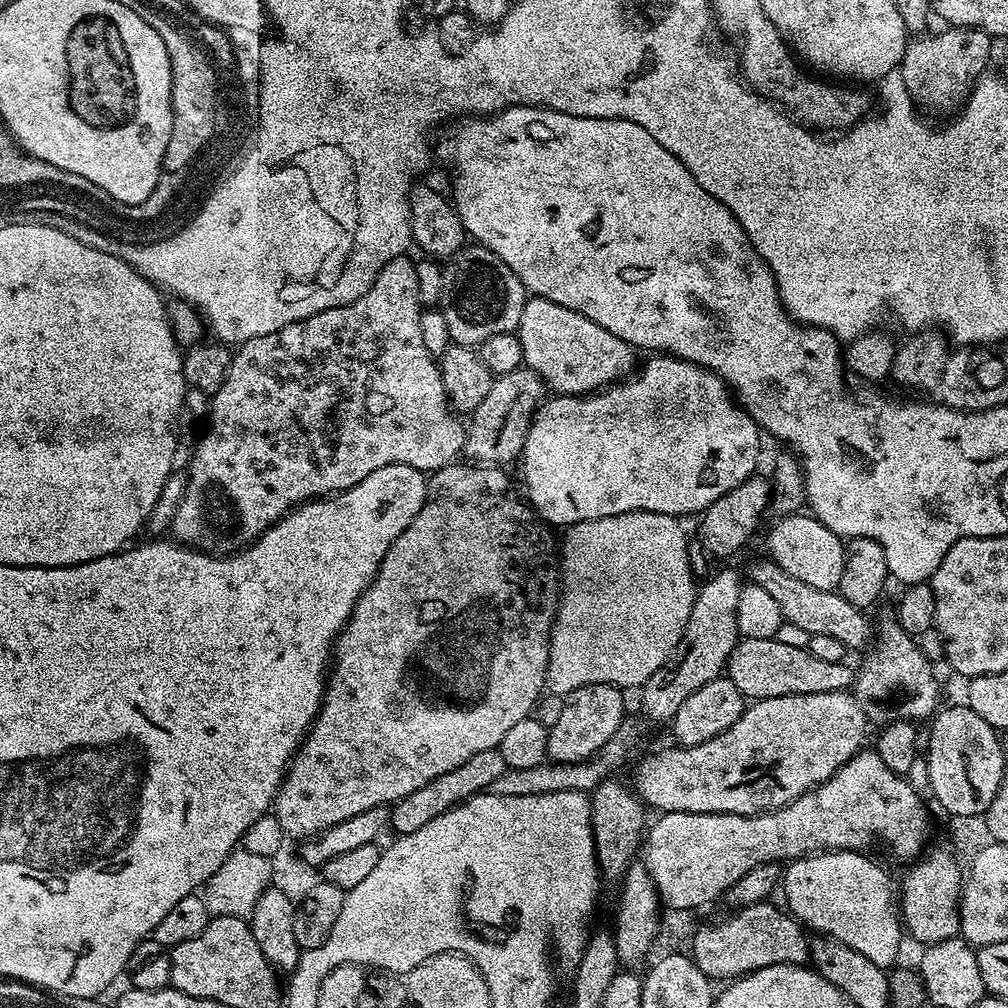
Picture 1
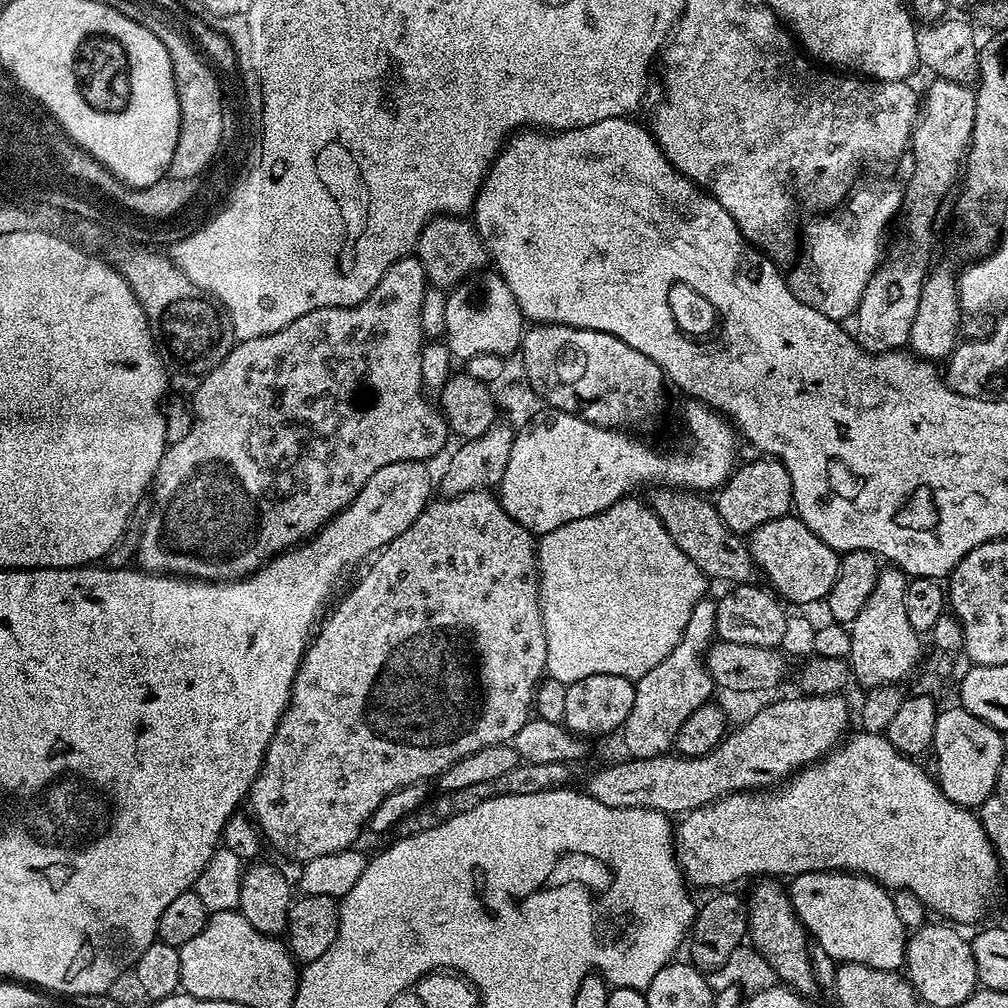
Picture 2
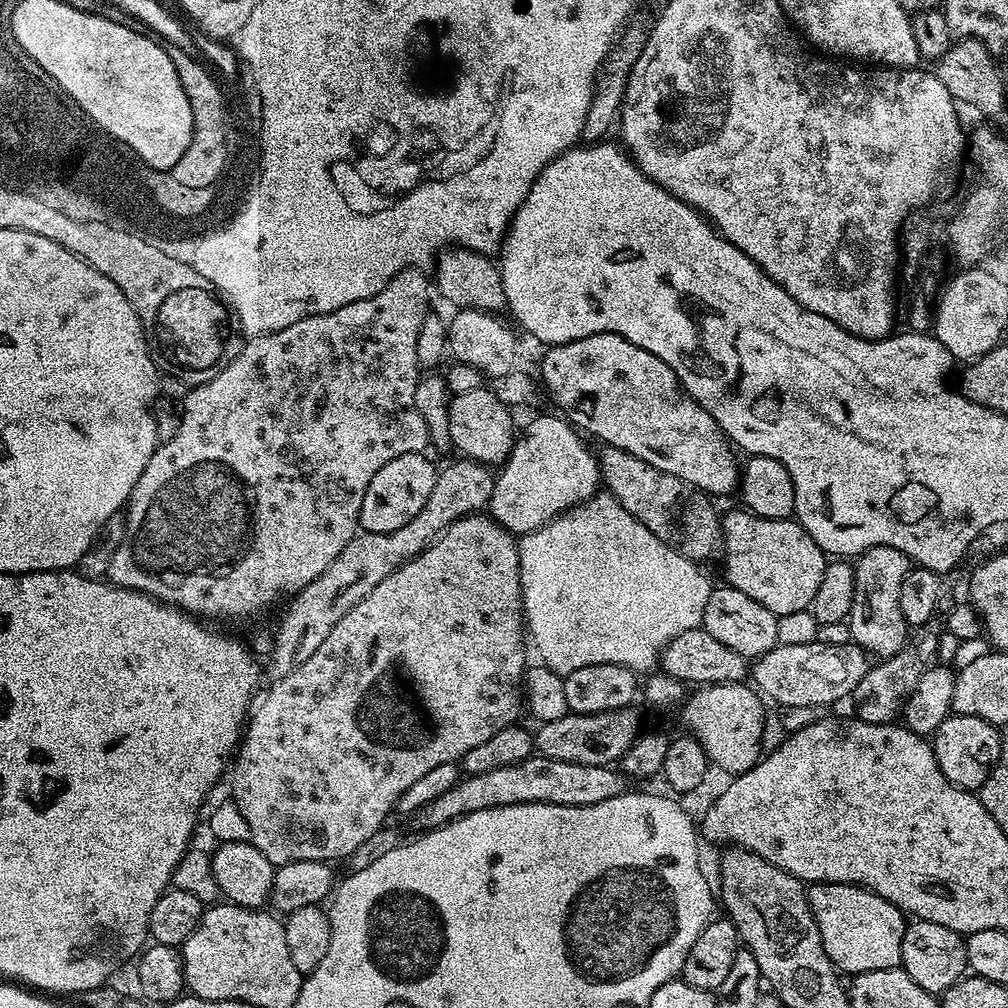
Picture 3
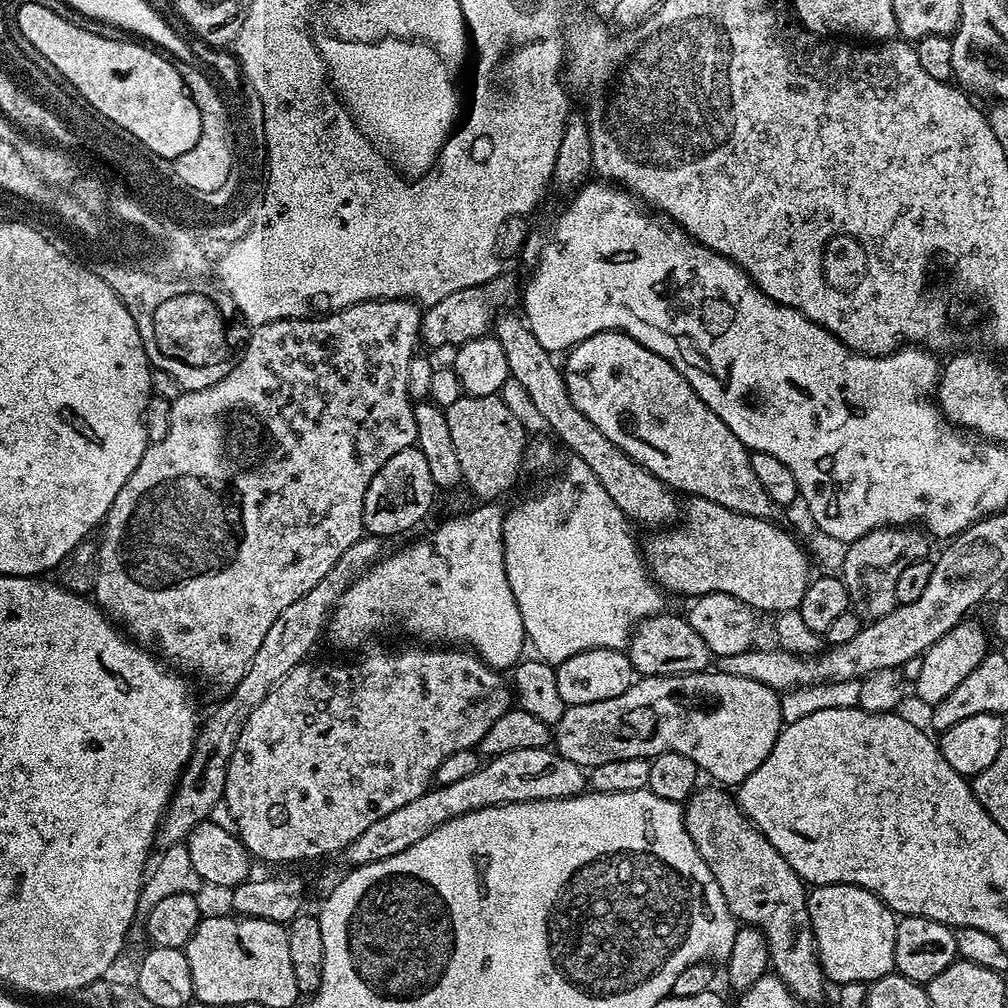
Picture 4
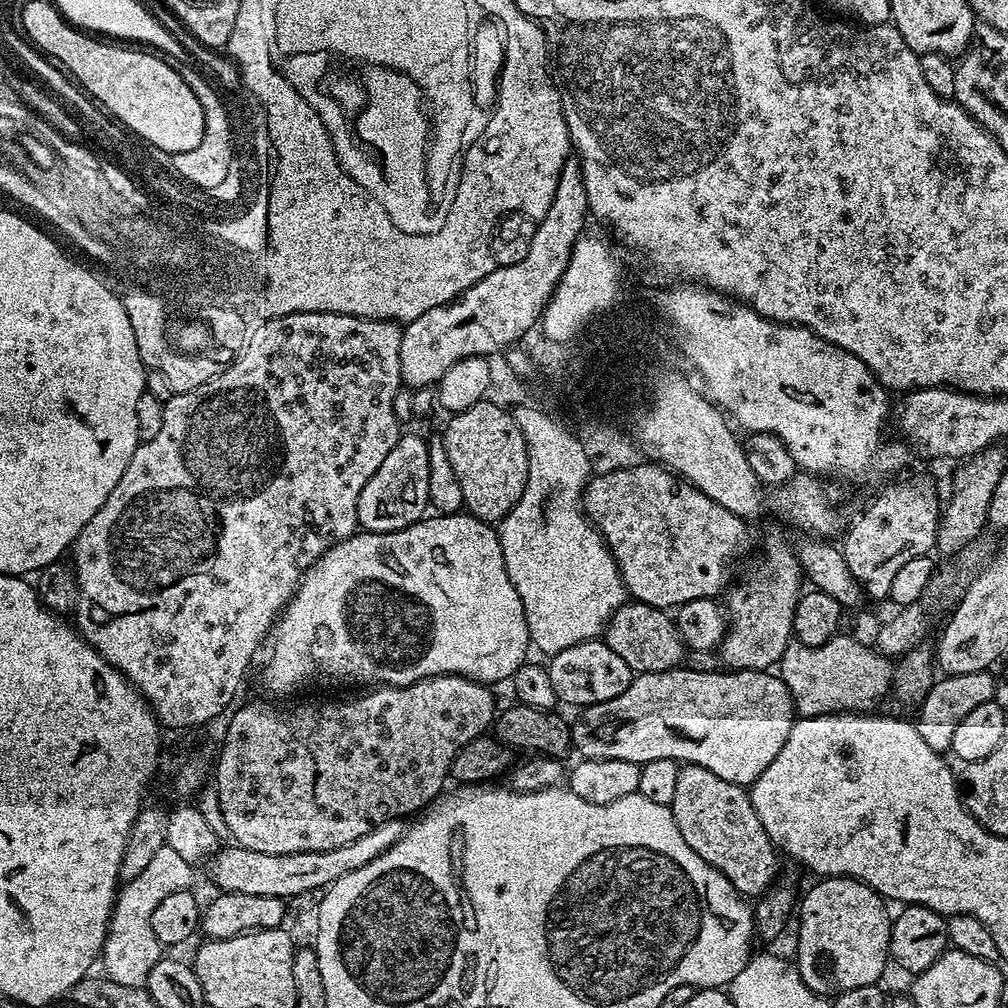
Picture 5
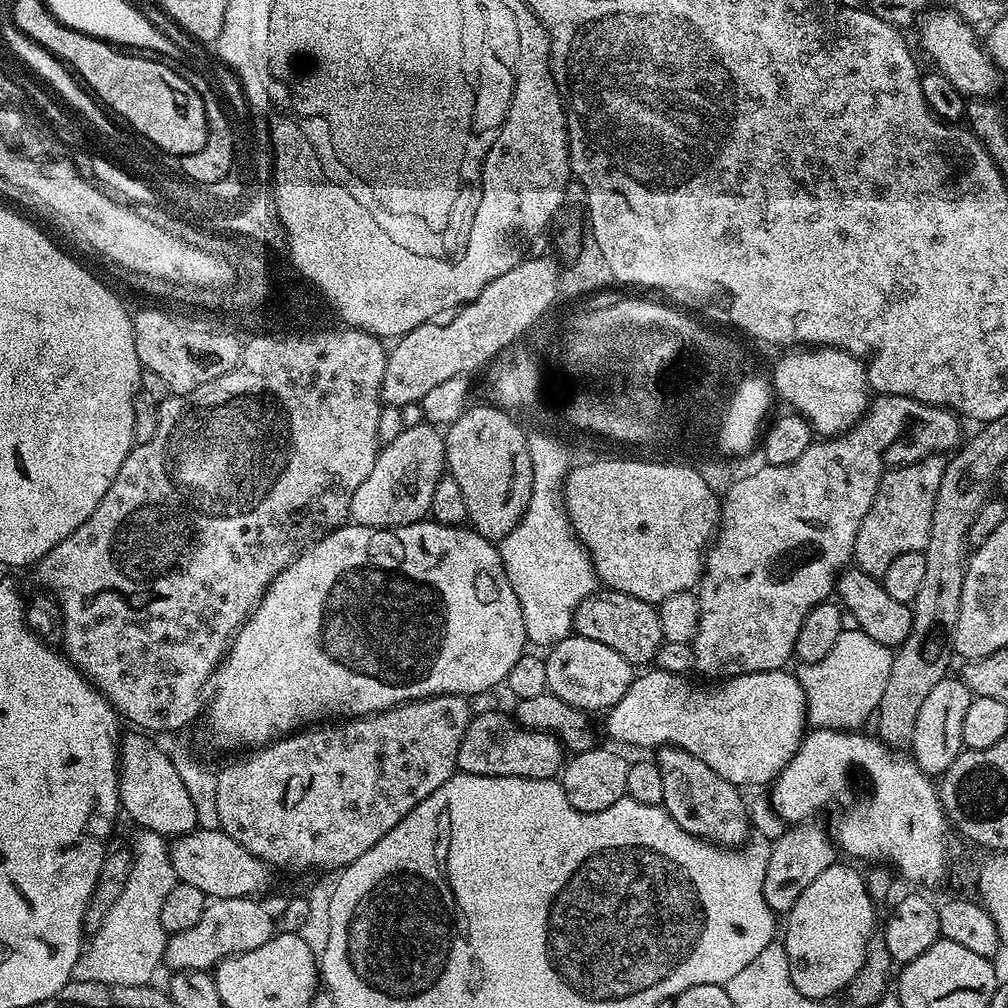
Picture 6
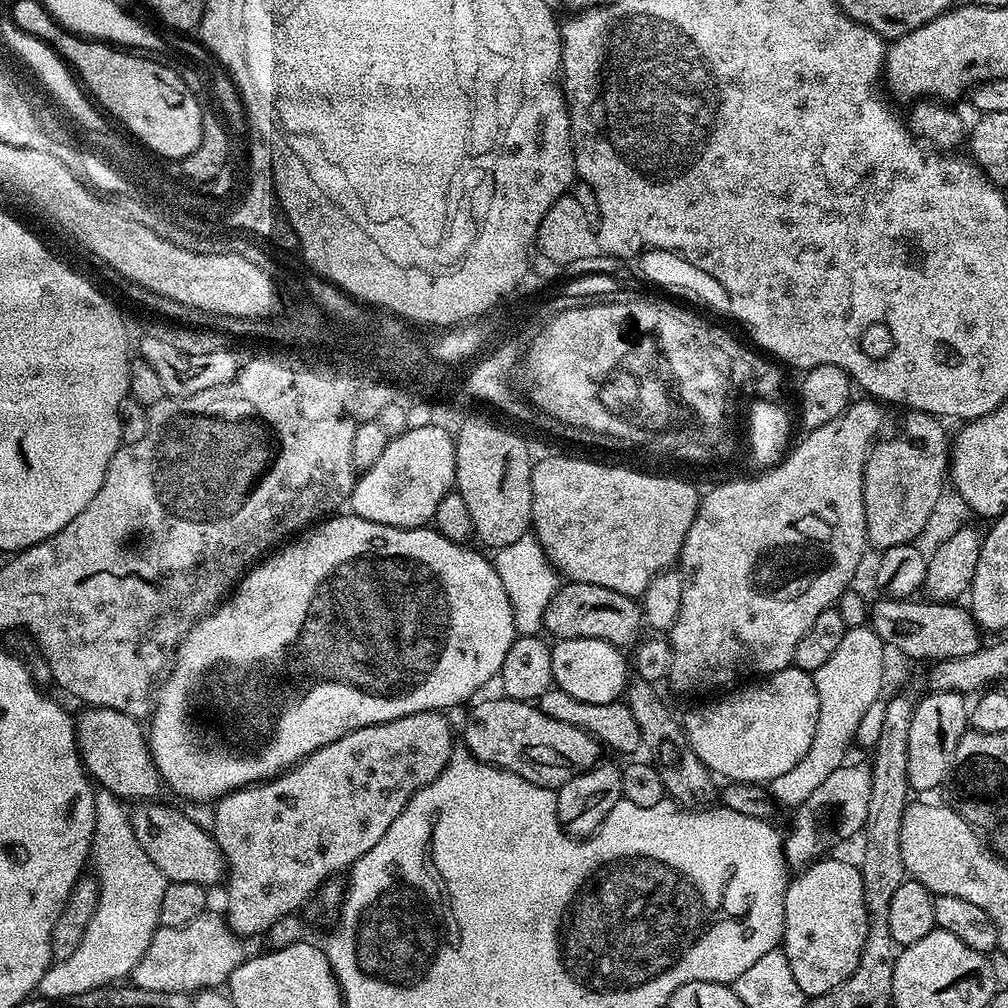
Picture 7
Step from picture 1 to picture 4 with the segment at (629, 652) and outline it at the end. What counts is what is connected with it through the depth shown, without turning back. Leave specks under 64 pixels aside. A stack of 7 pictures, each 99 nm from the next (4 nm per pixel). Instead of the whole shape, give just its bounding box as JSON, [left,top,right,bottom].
[504,456,665,666]

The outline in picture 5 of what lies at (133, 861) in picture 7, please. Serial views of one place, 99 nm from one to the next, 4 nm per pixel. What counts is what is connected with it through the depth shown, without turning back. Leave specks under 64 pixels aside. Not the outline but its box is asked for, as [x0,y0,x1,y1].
[102,846,193,988]

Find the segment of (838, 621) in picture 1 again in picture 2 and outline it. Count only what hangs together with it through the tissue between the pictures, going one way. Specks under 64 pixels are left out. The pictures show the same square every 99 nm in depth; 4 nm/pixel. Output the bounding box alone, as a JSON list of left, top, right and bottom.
[650,486,758,585]

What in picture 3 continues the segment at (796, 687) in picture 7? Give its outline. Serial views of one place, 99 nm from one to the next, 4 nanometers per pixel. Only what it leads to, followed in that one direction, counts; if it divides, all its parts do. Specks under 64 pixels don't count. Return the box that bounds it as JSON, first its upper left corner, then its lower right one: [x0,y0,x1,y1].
[534,682,765,774]

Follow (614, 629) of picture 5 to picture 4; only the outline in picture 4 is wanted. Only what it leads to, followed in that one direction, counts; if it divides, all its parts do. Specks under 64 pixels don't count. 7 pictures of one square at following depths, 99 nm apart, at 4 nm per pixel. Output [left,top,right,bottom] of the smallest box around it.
[626,614,713,677]

